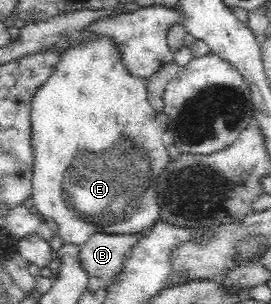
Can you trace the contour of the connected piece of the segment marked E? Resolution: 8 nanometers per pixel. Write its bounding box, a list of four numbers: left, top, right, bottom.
[30,35,170,246]

